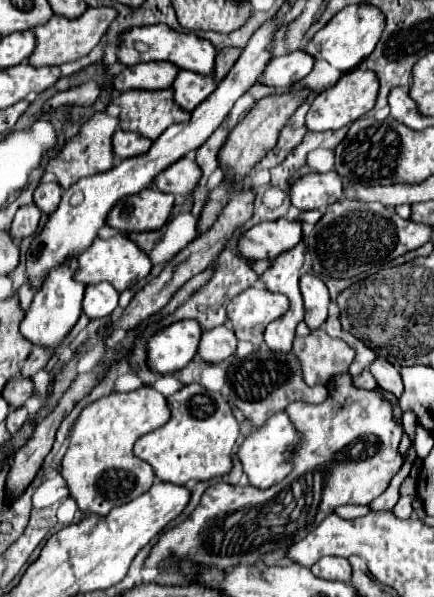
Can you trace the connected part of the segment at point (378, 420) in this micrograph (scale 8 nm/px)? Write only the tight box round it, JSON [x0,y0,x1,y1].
[144,374,402,572]

